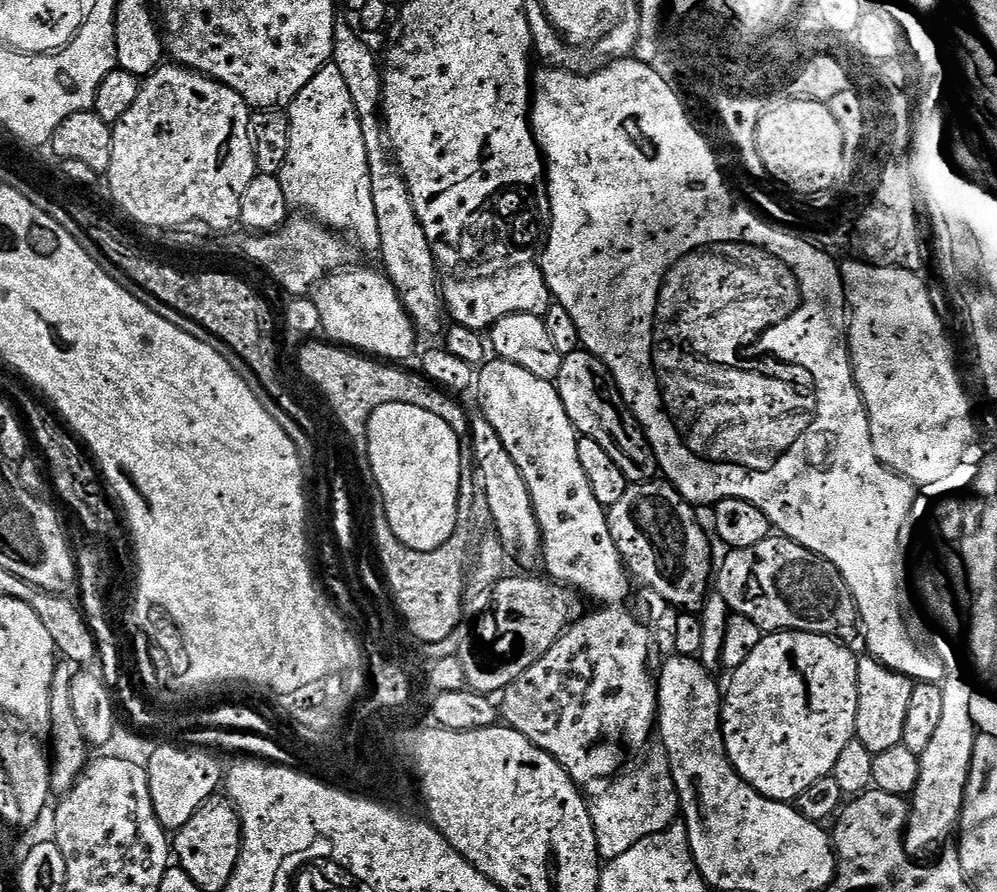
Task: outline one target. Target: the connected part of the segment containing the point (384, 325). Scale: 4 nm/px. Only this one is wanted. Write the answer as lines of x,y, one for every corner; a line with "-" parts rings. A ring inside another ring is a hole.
352,268
349,272
344,271
336,270
325,275
311,293
310,299
320,319
319,331
325,332
329,336
325,337
337,345
347,346
349,349
359,350
361,353
371,354
388,362
404,362
400,360
406,359
412,352
412,336
406,326
408,320
401,308
401,299
394,288
389,286
379,271
371,272
368,268

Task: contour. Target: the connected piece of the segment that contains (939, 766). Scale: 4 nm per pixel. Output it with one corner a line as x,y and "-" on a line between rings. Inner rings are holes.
949,674
940,684
942,690
942,715
930,746
919,756
920,773
918,786
910,797
910,832
920,836
924,844
932,844
935,840
944,840
957,831
966,782
970,774
970,762
974,754
974,742
977,738
976,727
970,718
970,698
974,691
964,676

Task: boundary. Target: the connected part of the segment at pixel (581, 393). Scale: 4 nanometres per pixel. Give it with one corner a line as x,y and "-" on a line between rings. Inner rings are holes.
583,350
575,351
566,353
556,368
555,399
558,404
558,399
560,399
560,404
564,407
565,418
572,423
573,430
577,432
573,433
585,441
588,439
597,448
595,451
598,453
599,459
607,464
617,477
619,477
618,475
625,476
625,481
628,482
643,481
645,479
645,449
643,447
640,449
636,445
636,440
628,433
628,428
624,425
619,410
604,397
604,392
600,389
600,380
596,377
595,370
592,369
593,357

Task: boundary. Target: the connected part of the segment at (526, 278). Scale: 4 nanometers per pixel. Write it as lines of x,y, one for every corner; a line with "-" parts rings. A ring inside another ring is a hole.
535,263
516,264
513,266
513,268
504,268
501,270
501,272
490,273
489,276
472,276
469,278
469,280
452,280
444,288
444,304
446,307
448,307
449,314
452,315
452,317
450,317
451,323
461,324
462,326
466,326
467,328
471,328
473,330
483,329
485,325
495,320
497,316
509,316
510,314
518,314
519,312
527,312
529,314
535,313
537,311
535,308
538,307
539,304
543,302
544,296
546,300
546,289
544,286
544,279
540,274
539,267
537,267

